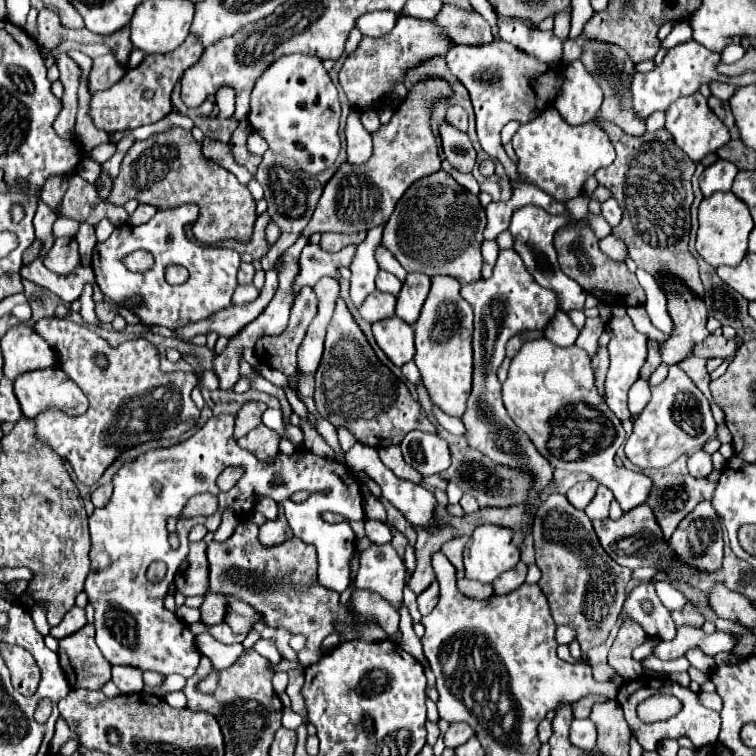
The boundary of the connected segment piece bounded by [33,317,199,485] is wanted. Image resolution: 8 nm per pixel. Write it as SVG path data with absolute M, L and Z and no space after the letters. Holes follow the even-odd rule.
M57 317L39 319L37 323L33 323L33 331L39 333L55 349L59 367L89 397L89 409L81 417L65 417L63 413L57 413L57 411L41 413L41 417L35 419L35 437L43 445L49 445L61 459L71 463L77 479L83 481L85 485L95 485L101 479L101 475L105 473L105 469L121 453L133 449L135 445L147 443L147 441L153 441L153 439L163 439L163 437L165 439L177 439L177 437L181 437L183 433L187 433L189 429L193 429L197 425L199 409L191 401L191 389L197 385L195 373L183 373L183 371L161 373L159 351L151 341L147 341L143 337L135 337L135 339L129 339L129 341L125 341L119 347L113 349L97 333L87 329L85 325L77 325L77 323L69 321L67 317L63 317L63 319L57 319ZM95 353L105 353L107 355L109 369L101 371L99 367L95 367L95 363L91 361Z

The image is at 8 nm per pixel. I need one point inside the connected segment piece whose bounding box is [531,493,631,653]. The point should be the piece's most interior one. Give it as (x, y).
(585, 588)

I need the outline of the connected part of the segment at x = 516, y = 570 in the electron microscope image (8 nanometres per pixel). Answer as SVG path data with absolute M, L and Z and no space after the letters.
M519 561L513 569L505 571L503 575L499 575L499 579L493 581L495 595L505 595L505 593L511 593L513 589L521 587L525 583L525 575L527 575L527 565L523 561Z

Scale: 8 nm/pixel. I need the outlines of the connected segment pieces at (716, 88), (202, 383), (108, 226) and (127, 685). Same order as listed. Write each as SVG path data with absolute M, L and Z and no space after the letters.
M711 81L711 83L709 83L709 89L711 89L711 93L713 93L715 97L719 97L719 99L723 99L723 101L727 101L727 99L735 93L735 85L721 83L721 81Z
M203 371L199 375L199 387L205 387L205 389L217 389L219 387L219 381L217 381L217 375L213 371Z
M103 219L103 221L95 226L97 243L105 242L114 231L114 228L114 225L108 219Z
M115 665L113 667L113 683L119 687L121 693L143 691L143 671L131 665Z

